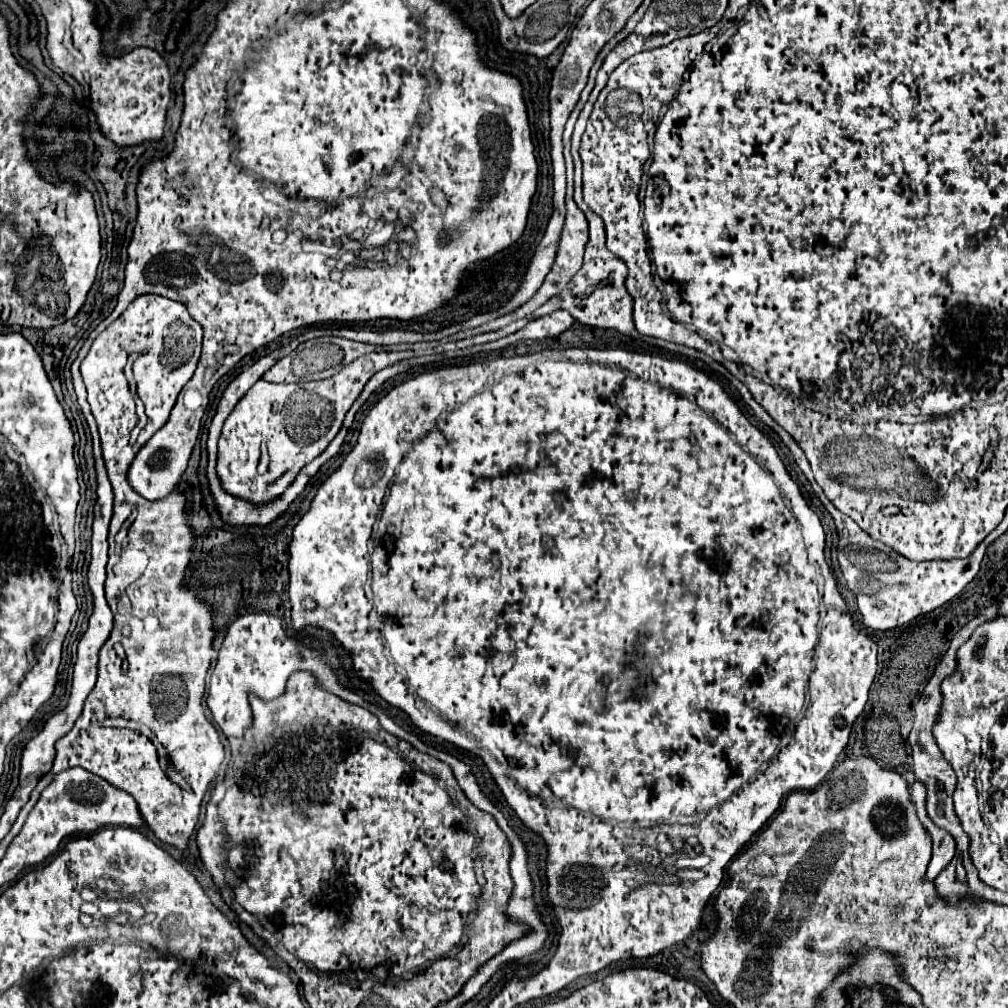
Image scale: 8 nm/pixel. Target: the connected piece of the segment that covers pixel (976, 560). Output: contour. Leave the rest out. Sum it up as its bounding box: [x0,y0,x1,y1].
[726,374,996,631]

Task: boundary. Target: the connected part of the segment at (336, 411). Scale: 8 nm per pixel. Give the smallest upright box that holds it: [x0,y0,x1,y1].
[216,351,406,501]

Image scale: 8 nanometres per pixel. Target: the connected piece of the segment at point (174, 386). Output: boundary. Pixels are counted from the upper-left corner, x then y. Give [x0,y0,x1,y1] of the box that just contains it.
[80,295,202,485]

